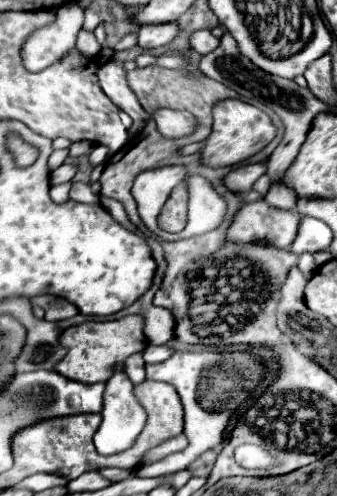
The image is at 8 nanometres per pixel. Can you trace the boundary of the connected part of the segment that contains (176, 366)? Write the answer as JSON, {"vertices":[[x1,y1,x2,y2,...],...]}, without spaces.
{"vertices":[[202,350,202,352,176,352,166,362,148,364,146,378,168,382,180,394,184,406,184,434,188,438,188,448,170,454,150,466,140,466,138,476,166,476,184,470,202,452,218,446,222,442,222,430,228,424,230,414,254,392,260,384,262,368,252,358,248,350]]}

